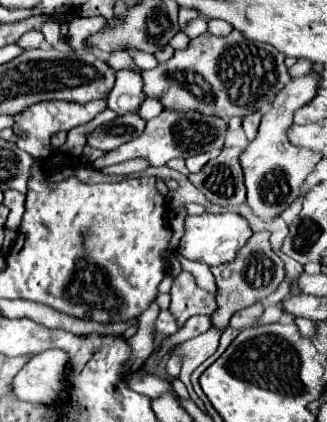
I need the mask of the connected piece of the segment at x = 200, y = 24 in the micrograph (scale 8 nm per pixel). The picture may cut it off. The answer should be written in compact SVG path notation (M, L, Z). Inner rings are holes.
M204 17L192 19L192 21L184 27L184 33L186 33L190 39L194 39L194 37L198 37L198 35L206 33L206 19L204 19Z

